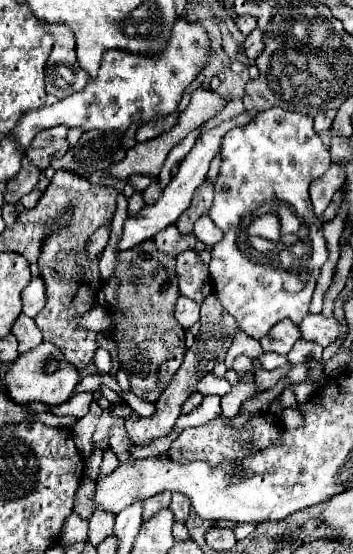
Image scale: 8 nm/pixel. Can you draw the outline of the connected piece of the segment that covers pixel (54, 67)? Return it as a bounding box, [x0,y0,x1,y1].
[46,23,90,99]

